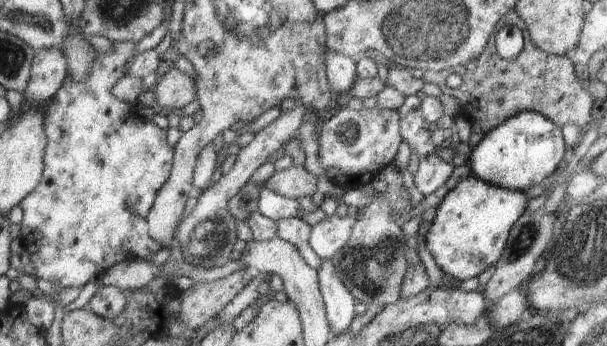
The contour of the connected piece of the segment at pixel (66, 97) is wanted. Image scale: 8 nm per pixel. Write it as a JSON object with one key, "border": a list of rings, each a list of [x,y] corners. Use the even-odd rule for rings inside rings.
{"border":[[[112,42],[112,50],[106,53],[96,52],[96,57],[90,66],[89,76],[83,82],[77,82],[70,74],[64,78],[62,85],[54,94],[50,105],[46,109],[43,118],[45,119],[44,129],[47,137],[47,146],[45,147],[45,156],[43,159],[43,176],[36,189],[32,190],[20,203],[23,211],[21,227],[25,230],[23,237],[24,248],[28,251],[32,265],[34,265],[34,277],[42,277],[46,281],[58,279],[58,287],[82,287],[86,285],[94,275],[100,275],[103,271],[110,268],[118,262],[135,260],[150,260],[154,254],[161,249],[159,243],[149,236],[147,224],[147,215],[152,209],[158,190],[168,181],[170,170],[172,169],[173,148],[168,144],[164,128],[153,124],[153,122],[142,122],[139,117],[140,106],[135,102],[126,102],[118,99],[113,93],[112,88],[124,76],[129,75],[131,61],[136,49],[134,42]]]}

